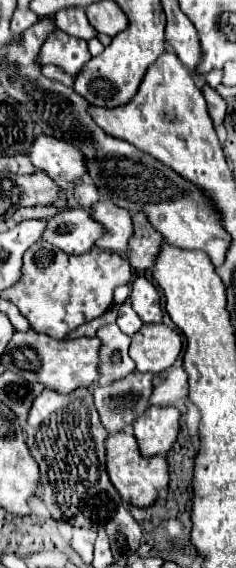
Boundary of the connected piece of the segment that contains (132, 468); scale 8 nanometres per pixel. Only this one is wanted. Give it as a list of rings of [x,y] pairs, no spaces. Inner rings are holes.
[[[119,431],[117,435],[107,435],[105,449],[107,449],[105,451],[107,475],[125,503],[135,505],[135,507],[147,507],[157,501],[157,497],[163,489],[167,489],[169,473],[167,473],[165,457],[163,455],[153,455],[149,459],[141,457],[137,441],[131,431]]]

